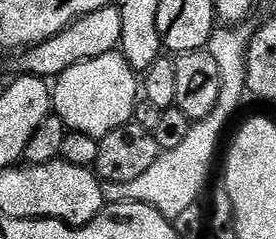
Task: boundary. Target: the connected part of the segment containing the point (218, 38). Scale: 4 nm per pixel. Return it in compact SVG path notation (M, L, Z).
M223 25L214 31L211 35L209 50L213 61L217 61L217 69L221 69L221 97L218 105L209 113L209 117L192 122L189 129L189 137L185 137L185 142L177 145L177 149L169 149L162 152L157 161L153 161L153 166L137 181L132 183L103 183L103 197L108 204L113 203L144 203L153 209L157 209L165 218L174 220L185 209L196 206L200 202L199 194L203 191L203 186L207 183L207 174L211 171L211 162L215 159L215 150L219 147L219 138L223 135L223 126L227 123L227 118L235 111L235 106L242 101L243 95L247 91L247 45L249 42L248 32L239 31L243 29L232 29L230 26Z

